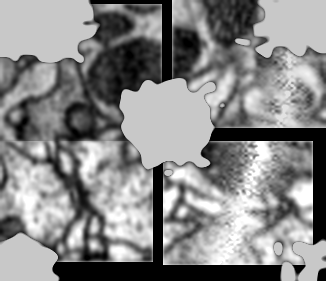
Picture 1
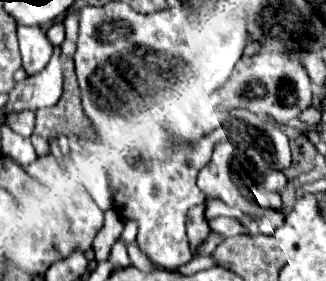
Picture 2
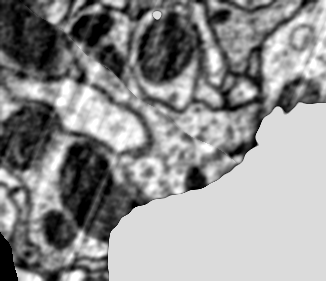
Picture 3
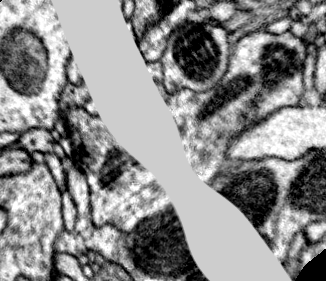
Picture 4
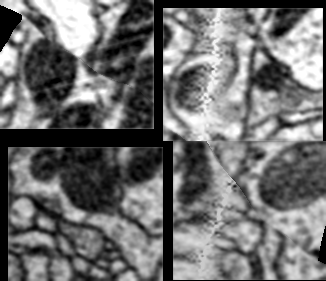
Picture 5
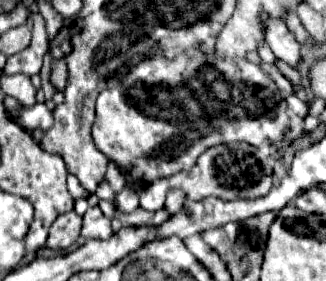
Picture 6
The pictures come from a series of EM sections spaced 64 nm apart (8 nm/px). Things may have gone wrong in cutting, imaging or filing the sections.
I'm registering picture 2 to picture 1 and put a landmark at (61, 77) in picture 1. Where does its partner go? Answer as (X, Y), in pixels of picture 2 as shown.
(63, 85)

